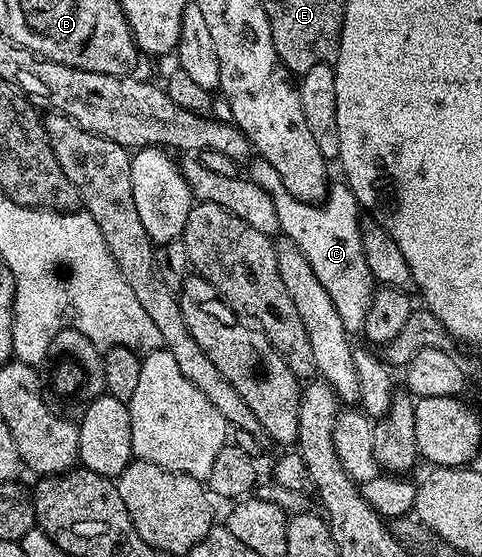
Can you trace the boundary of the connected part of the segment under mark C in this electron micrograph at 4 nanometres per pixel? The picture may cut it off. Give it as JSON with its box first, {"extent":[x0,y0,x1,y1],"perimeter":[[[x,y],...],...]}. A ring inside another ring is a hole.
{"extent":[253,157,376,332],"perimeter":[[[258,157],[253,163],[253,181],[272,197],[281,234],[286,234],[290,238],[287,240],[310,262],[320,285],[324,285],[328,297],[332,297],[336,313],[340,313],[340,321],[344,321],[347,331],[361,332],[366,326],[370,303],[374,300],[376,280],[364,257],[358,198],[352,194],[345,182],[339,181],[335,187],[333,184],[329,188],[328,202],[325,205],[303,203],[301,199],[288,193],[280,173],[276,173],[276,169],[267,159]],[[326,205],[327,207],[322,207]]]}

